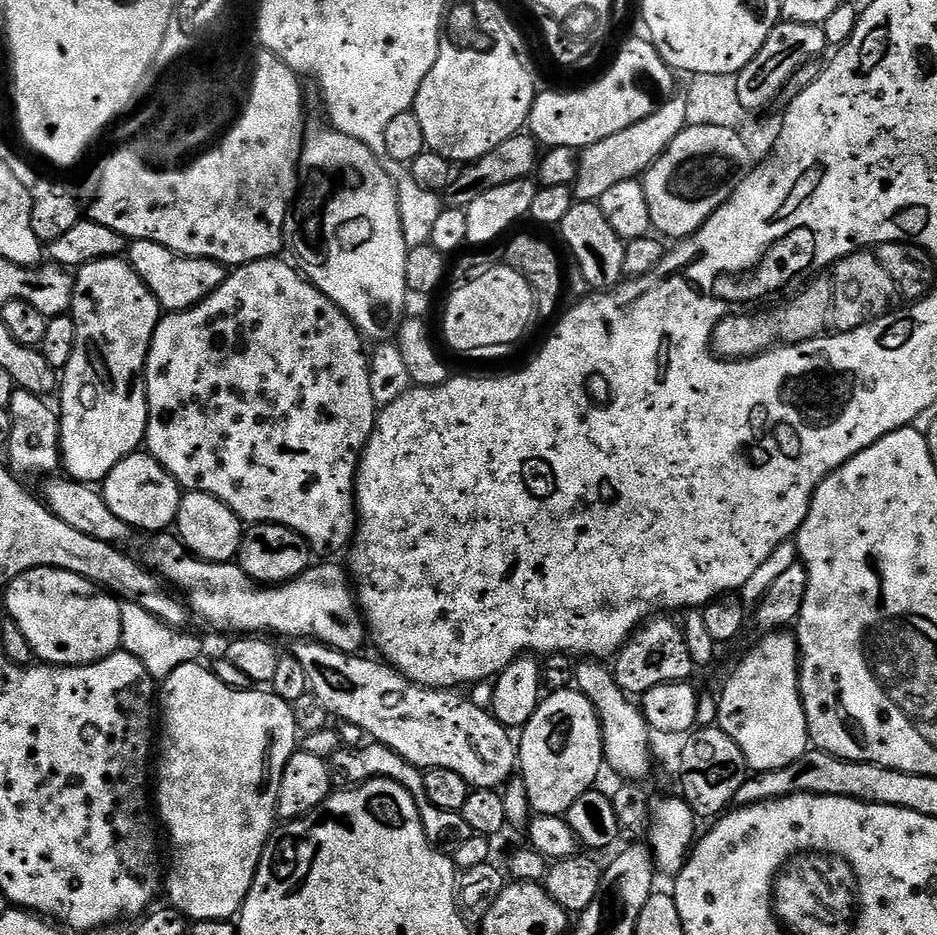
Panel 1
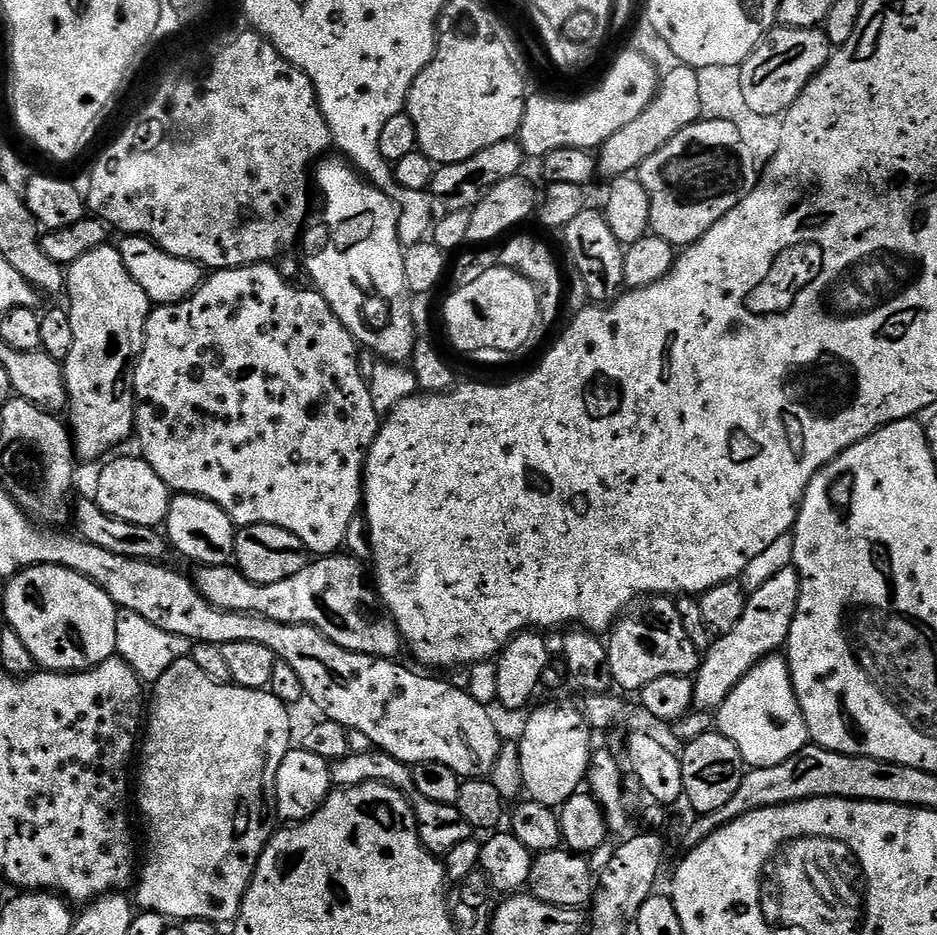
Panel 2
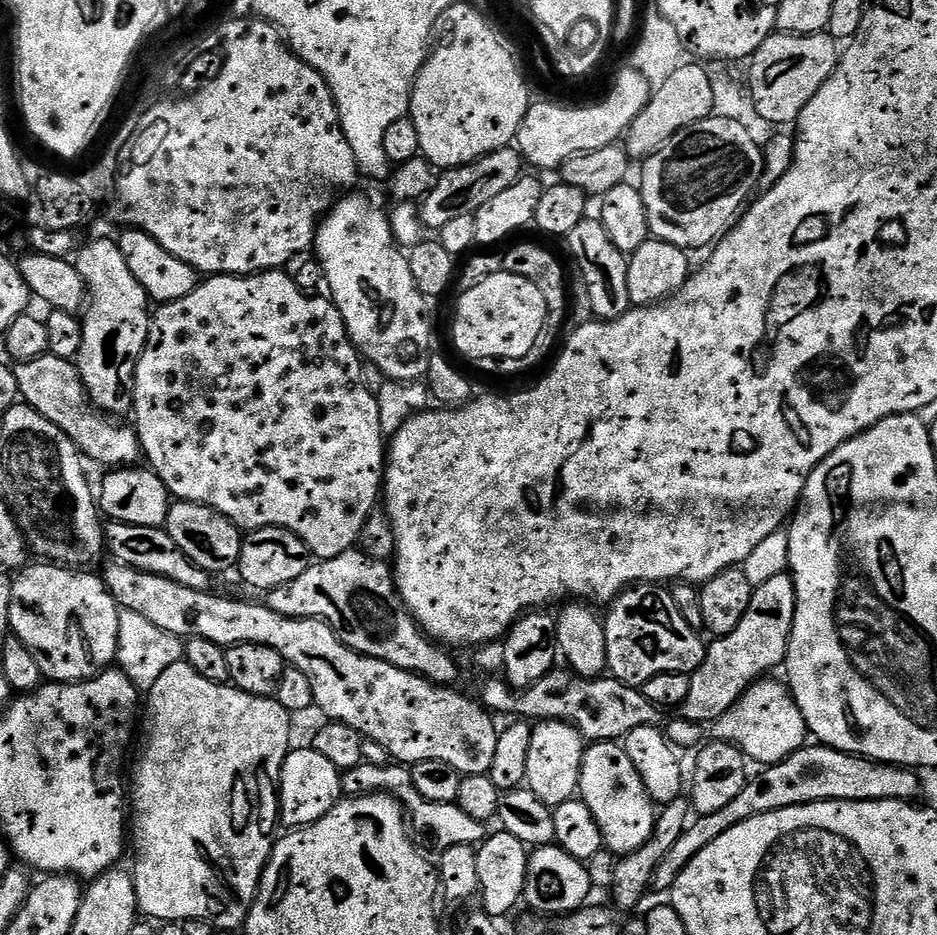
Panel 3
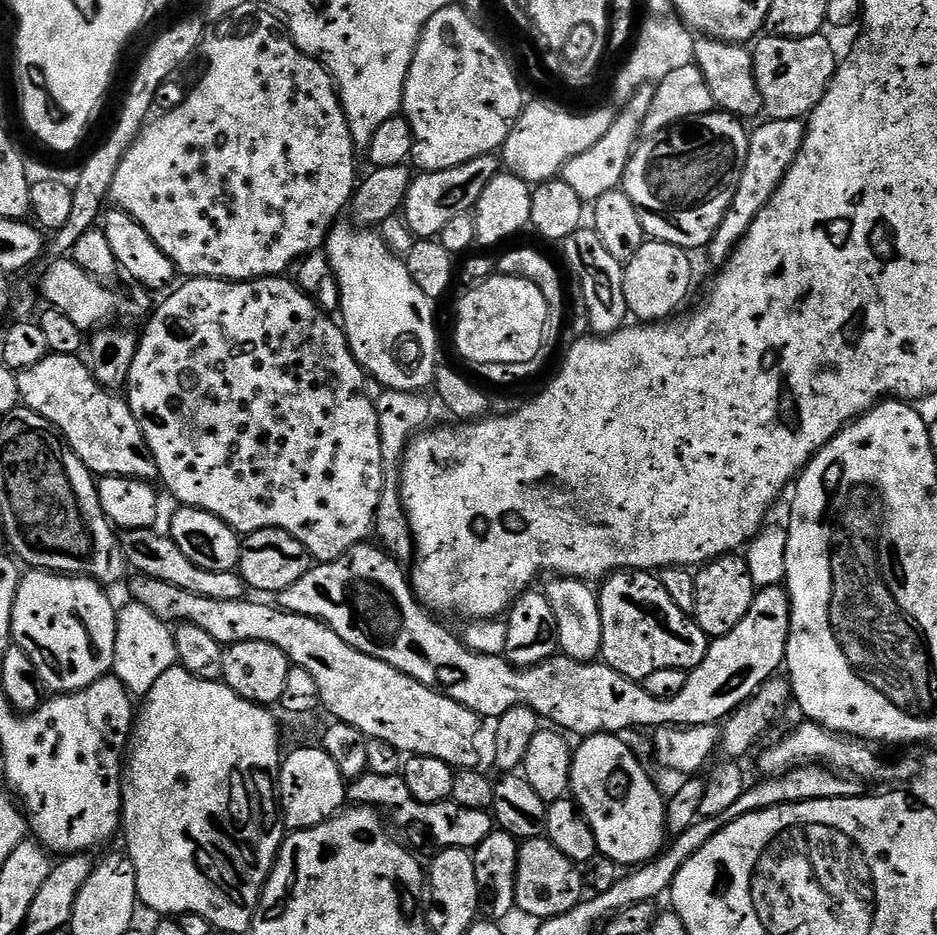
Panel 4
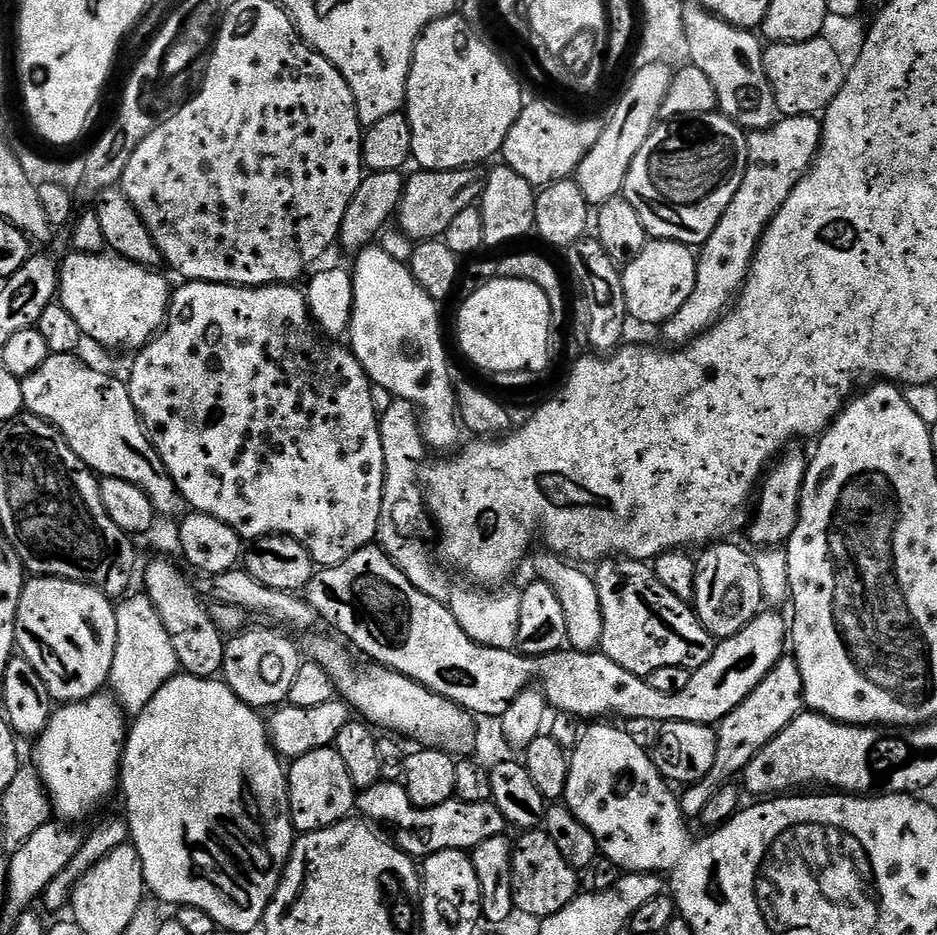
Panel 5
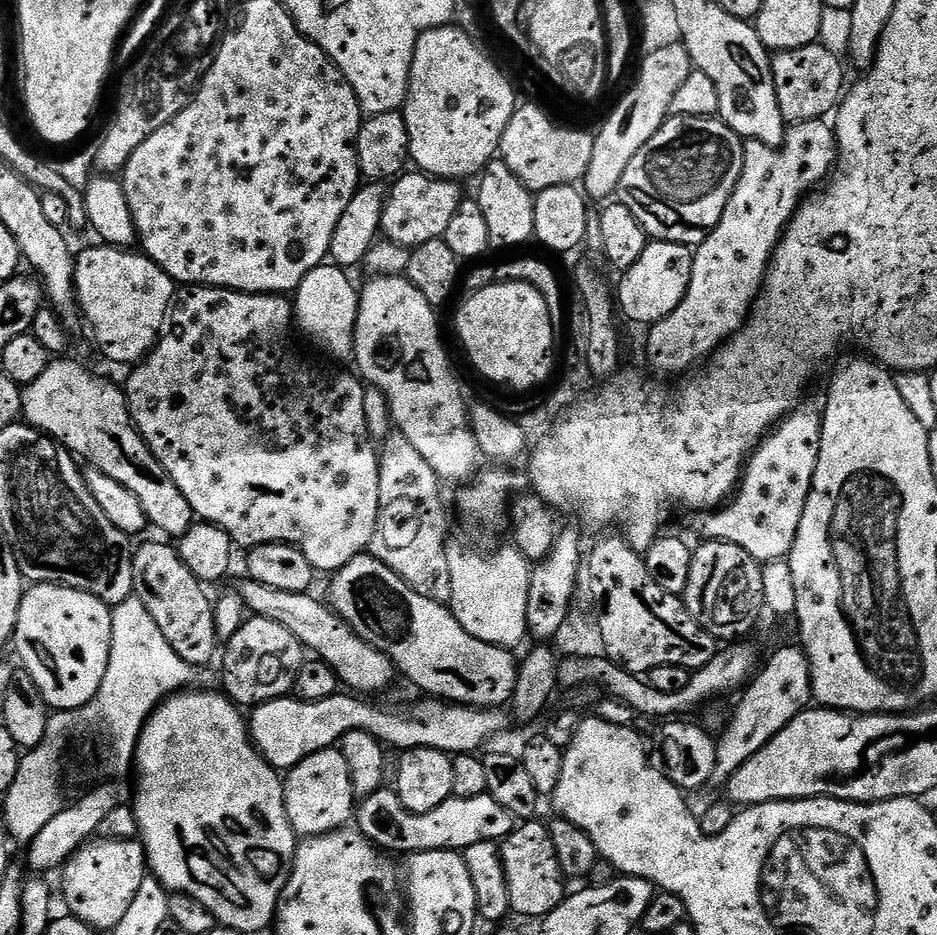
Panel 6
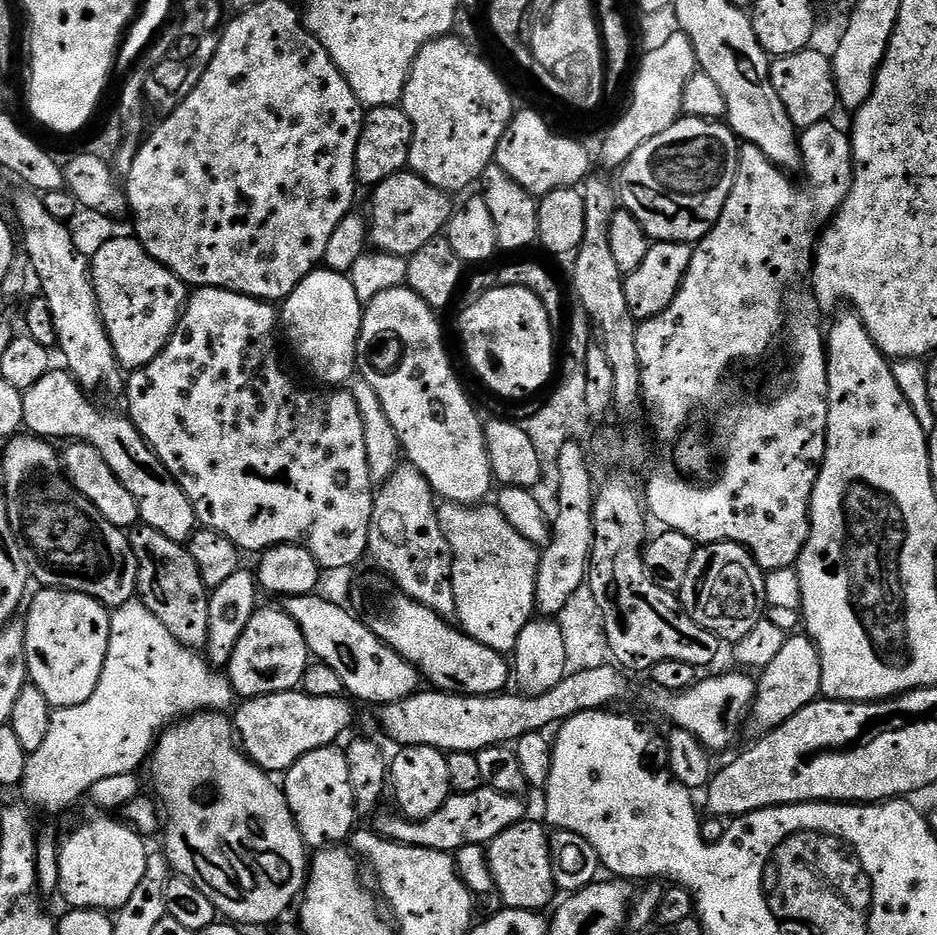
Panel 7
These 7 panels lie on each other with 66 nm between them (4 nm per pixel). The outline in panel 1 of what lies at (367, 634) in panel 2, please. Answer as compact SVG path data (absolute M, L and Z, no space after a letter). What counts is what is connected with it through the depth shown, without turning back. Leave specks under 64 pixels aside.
M156 534L144 548L142 563L145 568L156 573L161 580L167 582L182 597L188 605L188 611L193 617L205 620L212 628L221 628L228 634L271 634L276 636L292 636L316 640L339 652L359 653L366 644L366 621L358 607L358 601L350 587L350 576L343 567L336 564L320 564L309 566L300 576L288 580L285 584L265 586L252 580L240 569L239 563L219 564L209 560L199 560L192 555L179 539L172 534Z

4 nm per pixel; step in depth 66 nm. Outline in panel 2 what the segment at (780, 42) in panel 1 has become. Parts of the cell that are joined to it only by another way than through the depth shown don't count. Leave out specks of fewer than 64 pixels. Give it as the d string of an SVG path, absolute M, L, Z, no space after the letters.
M777 26L760 41L740 65L742 91L750 110L757 114L783 117L790 106L806 90L806 86L828 65L834 45L819 27L790 28Z

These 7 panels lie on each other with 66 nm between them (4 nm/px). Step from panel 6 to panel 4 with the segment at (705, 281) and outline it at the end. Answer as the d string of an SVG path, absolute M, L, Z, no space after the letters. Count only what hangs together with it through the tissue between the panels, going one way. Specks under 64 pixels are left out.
M765 119L755 129L751 129L748 137L748 153L746 166L742 170L742 182L738 182L738 194L734 194L734 202L730 202L730 210L722 218L712 243L708 245L707 255L716 256L717 265L722 266L741 238L750 230L750 226L758 218L758 214L770 202L770 198L778 190L782 178L790 170L796 160L804 141L806 124L799 120L770 120Z

